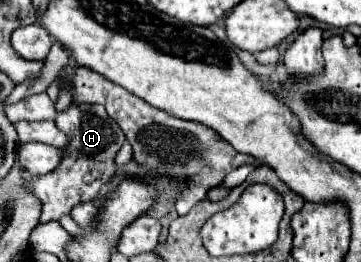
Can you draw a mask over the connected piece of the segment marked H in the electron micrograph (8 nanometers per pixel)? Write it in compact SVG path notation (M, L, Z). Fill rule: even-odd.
M71 104L67 110L59 112L55 124L69 136L69 146L63 150L63 160L57 170L37 176L29 186L35 196L43 202L41 222L59 220L63 214L69 214L79 202L91 202L97 198L101 186L109 182L115 174L115 154L119 152L125 134L107 114L101 104Z

